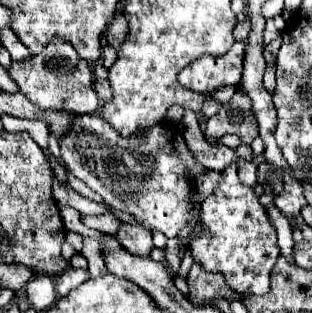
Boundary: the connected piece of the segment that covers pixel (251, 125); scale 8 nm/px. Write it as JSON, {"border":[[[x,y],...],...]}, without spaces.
{"border":[[[237,92],[215,116],[205,122],[205,138],[209,144],[211,138],[223,138],[225,134],[235,134],[245,144],[251,144],[253,138],[257,138],[257,122],[253,122],[253,112],[241,92]]]}

